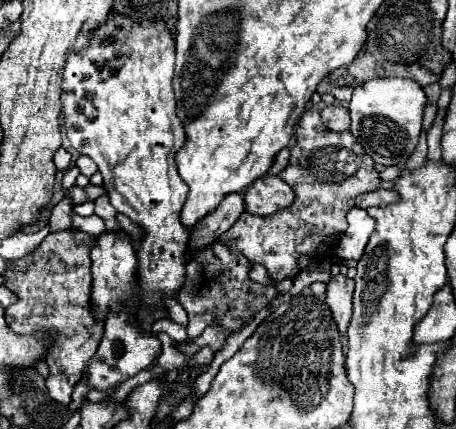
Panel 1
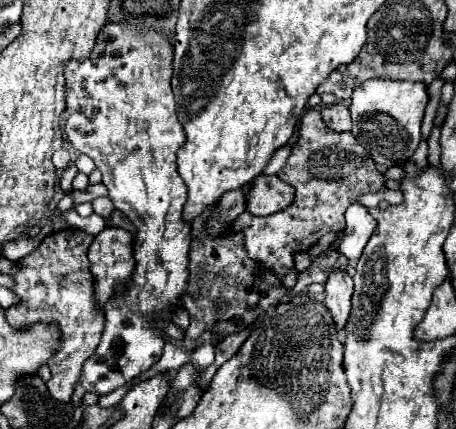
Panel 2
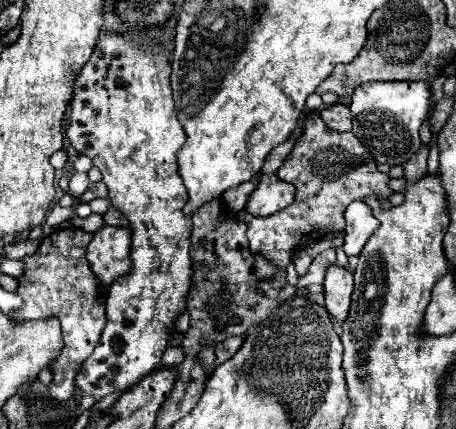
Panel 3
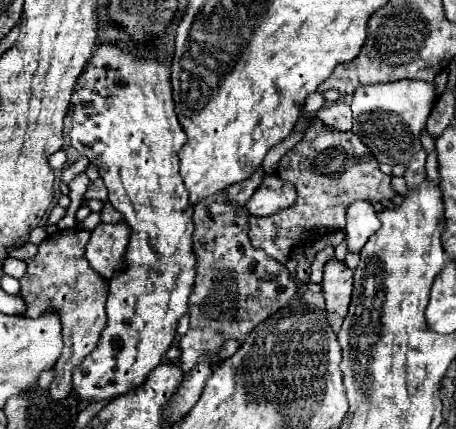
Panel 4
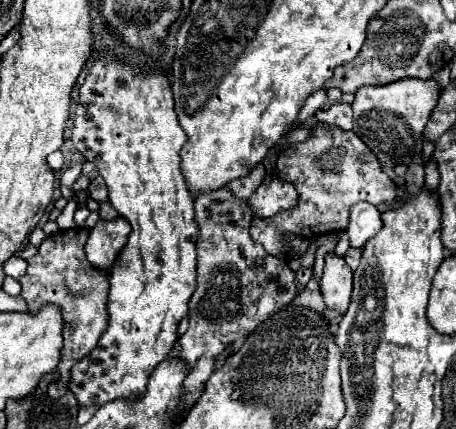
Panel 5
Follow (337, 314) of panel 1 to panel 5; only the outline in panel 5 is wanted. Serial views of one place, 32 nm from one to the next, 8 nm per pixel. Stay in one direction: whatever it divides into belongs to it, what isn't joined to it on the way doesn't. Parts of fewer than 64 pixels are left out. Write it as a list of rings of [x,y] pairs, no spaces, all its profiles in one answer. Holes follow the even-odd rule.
[[[336,254],[326,256],[320,290],[328,310],[334,310],[338,314],[344,314],[348,310],[350,294],[352,294],[352,270],[344,262],[344,258]]]

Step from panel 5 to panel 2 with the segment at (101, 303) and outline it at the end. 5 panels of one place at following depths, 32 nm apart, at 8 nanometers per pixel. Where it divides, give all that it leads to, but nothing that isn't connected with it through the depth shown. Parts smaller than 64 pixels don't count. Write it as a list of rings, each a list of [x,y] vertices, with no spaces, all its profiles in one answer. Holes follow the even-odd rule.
[[[66,228],[52,232],[32,254],[18,262],[20,270],[12,276],[12,290],[20,296],[20,302],[6,310],[8,324],[16,330],[26,330],[38,322],[56,324],[60,328],[60,348],[48,360],[52,378],[46,382],[50,396],[60,402],[70,402],[82,364],[94,354],[104,330],[104,314],[98,310],[92,298],[94,278],[90,274],[87,252],[84,231]]]

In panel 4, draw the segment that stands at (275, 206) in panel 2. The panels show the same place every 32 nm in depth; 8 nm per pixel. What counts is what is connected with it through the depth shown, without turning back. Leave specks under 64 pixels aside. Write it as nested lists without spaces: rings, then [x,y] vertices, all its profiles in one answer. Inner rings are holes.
[[[266,174],[262,184],[256,188],[252,198],[246,202],[246,208],[252,216],[272,216],[296,202],[296,190],[290,182],[274,174]]]

